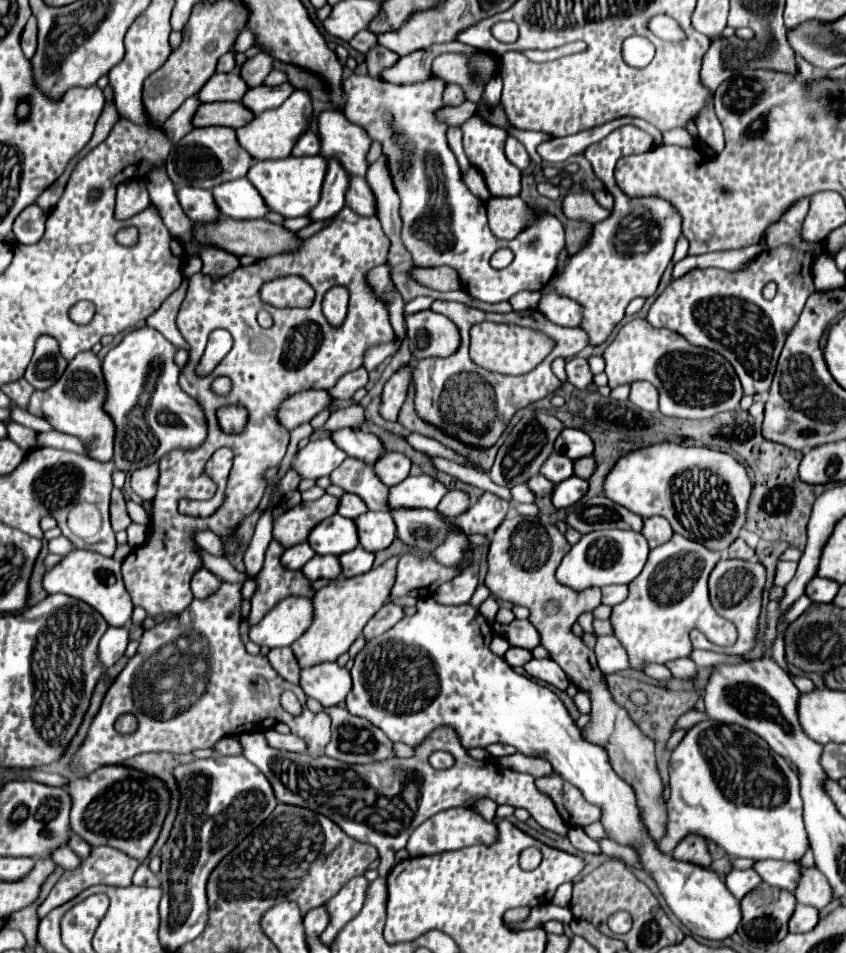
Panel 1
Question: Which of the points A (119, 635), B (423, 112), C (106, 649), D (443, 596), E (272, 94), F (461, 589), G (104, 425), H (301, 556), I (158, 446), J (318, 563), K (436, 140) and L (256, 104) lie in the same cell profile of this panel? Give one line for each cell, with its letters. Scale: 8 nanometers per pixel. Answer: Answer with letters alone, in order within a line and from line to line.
A C
B K
D F
E L
G
H
I
J

